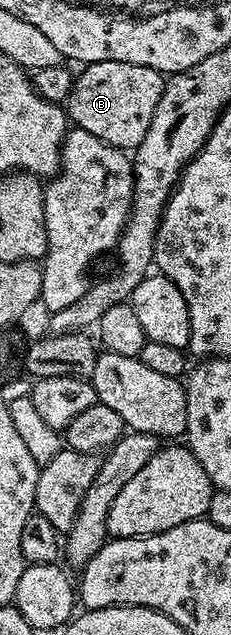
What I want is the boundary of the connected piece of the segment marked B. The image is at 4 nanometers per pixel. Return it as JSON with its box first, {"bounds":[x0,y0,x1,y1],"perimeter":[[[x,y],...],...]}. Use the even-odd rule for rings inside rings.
{"bounds":[64,61,164,153],"perimeter":[[[96,61],[87,63],[77,72],[70,96],[66,98],[64,110],[69,122],[80,129],[88,129],[92,137],[100,137],[108,145],[130,153],[144,141],[144,133],[148,133],[148,125],[152,125],[152,113],[156,113],[156,105],[162,96],[164,86],[163,72],[148,69],[144,65],[132,65],[128,61]]]}

